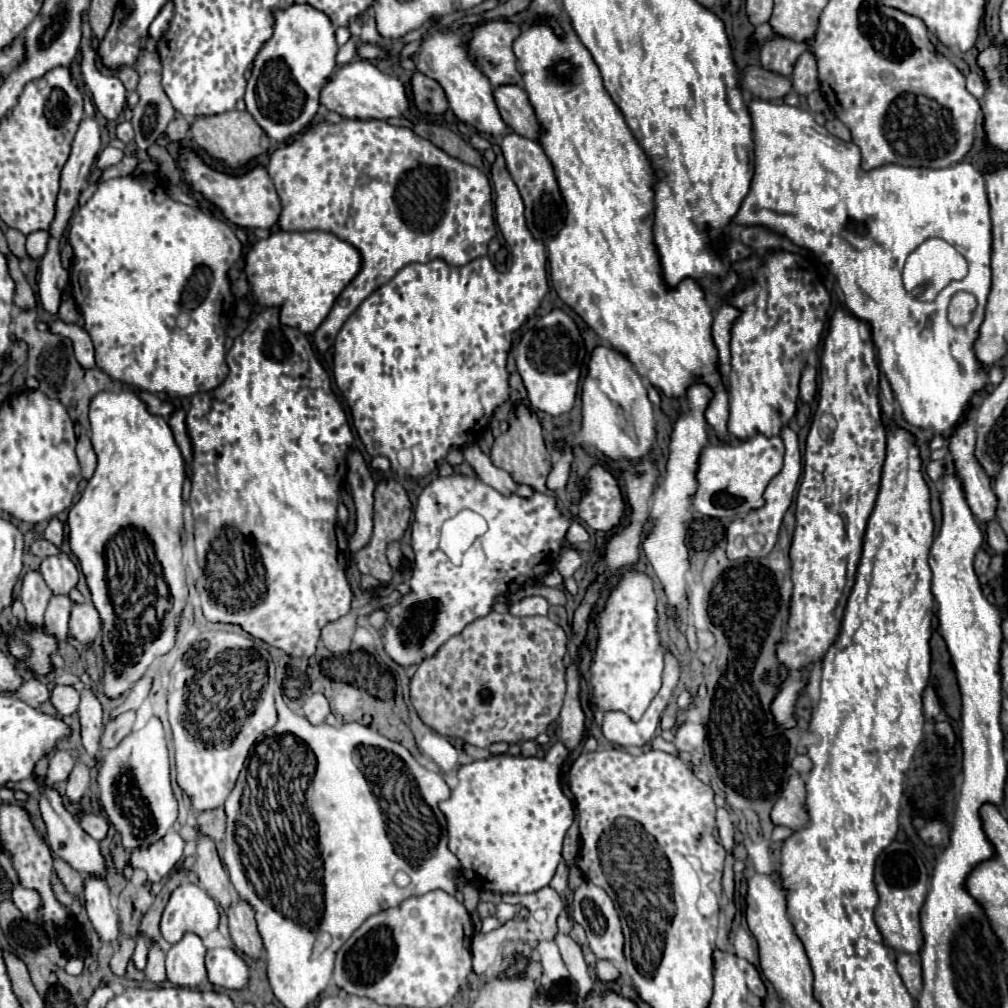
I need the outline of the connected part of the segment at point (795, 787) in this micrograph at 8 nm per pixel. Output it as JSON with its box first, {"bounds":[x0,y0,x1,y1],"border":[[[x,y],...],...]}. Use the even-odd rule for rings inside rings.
{"bounds":[772,773,806,831],"border":[[[794,773],[772,809],[774,825],[784,825],[792,831],[802,829],[802,825],[806,825],[806,809],[802,809],[802,801],[806,801],[806,785],[804,779]]]}

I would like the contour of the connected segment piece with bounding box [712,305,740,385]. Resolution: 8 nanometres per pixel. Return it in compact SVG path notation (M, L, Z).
M722 305L714 317L714 325L712 325L712 335L714 335L714 343L718 347L718 357L720 357L720 373L722 373L722 381L724 385L728 385L728 371L730 371L730 327L734 323L734 319L740 315L738 309L730 307L730 305Z

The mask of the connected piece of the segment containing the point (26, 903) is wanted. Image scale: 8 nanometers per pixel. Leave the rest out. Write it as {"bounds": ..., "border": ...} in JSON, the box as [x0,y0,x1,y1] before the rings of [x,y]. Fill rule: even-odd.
{"bounds":[12,887,40,915],"border":[[[14,887],[12,889],[12,901],[24,915],[32,915],[40,907],[40,895],[36,891],[24,889],[24,887]]]}

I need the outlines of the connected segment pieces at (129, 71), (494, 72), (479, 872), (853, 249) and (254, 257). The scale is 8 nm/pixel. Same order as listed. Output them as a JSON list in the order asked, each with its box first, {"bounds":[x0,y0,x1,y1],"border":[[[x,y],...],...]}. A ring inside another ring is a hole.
[{"bounds":[118,67,138,91],"border":[[[122,67],[118,71],[118,79],[126,85],[128,91],[134,91],[136,85],[138,85],[138,71],[134,67]]]},{"bounds":[466,21,524,87],"border":[[[486,21],[476,25],[470,31],[470,39],[466,43],[468,47],[468,57],[474,61],[474,65],[478,65],[478,69],[488,77],[492,87],[500,87],[500,85],[522,85],[522,77],[518,77],[518,65],[514,61],[514,51],[510,49],[510,45],[514,43],[514,37],[518,37],[518,29],[522,29],[524,23],[510,23],[510,21]]]},{"bounds":[440,741,574,893],"border":[[[558,741],[546,753],[544,759],[538,757],[514,757],[514,755],[492,755],[482,761],[460,767],[460,783],[452,791],[450,799],[440,803],[440,811],[448,821],[448,847],[460,859],[462,871],[476,889],[494,893],[536,893],[546,887],[558,863],[562,861],[562,841],[568,827],[574,821],[574,809],[570,799],[562,793],[558,781],[558,767],[568,759],[568,749]]]},{"bounds":[732,99,992,437],"border":[[[752,99],[748,103],[748,111],[752,115],[752,121],[754,121],[754,147],[756,147],[756,127],[758,127],[758,169],[754,169],[754,179],[752,179],[752,185],[750,185],[750,193],[746,195],[746,199],[742,201],[738,213],[734,215],[732,223],[736,225],[762,225],[762,227],[768,227],[768,229],[774,229],[776,233],[788,237],[794,245],[798,247],[806,247],[810,249],[816,259],[820,263],[824,263],[830,273],[838,279],[838,285],[840,289],[844,291],[844,297],[846,297],[846,305],[848,305],[848,311],[860,319],[860,321],[866,321],[870,325],[870,331],[872,331],[872,343],[876,347],[876,355],[878,355],[878,365],[881,373],[885,375],[886,379],[890,381],[892,385],[892,391],[898,395],[898,403],[902,407],[902,413],[904,413],[904,419],[910,423],[910,425],[916,425],[916,427],[932,427],[940,433],[946,433],[946,437],[950,437],[956,421],[960,417],[964,417],[970,409],[970,399],[974,393],[982,391],[986,387],[986,381],[988,381],[988,375],[986,371],[980,367],[976,355],[974,355],[974,341],[978,337],[978,329],[982,325],[982,319],[984,319],[984,307],[986,307],[986,297],[990,293],[990,243],[992,243],[992,235],[990,235],[990,209],[988,209],[988,197],[986,197],[986,187],[984,187],[984,177],[970,165],[970,163],[954,163],[946,169],[918,169],[918,167],[902,167],[902,165],[882,165],[882,167],[876,167],[872,171],[862,171],[860,167],[860,149],[856,143],[852,141],[842,141],[834,135],[830,135],[826,131],[826,127],[818,125],[812,117],[810,111],[804,111],[800,107],[790,107],[786,103],[770,103],[770,101],[762,101],[762,99]],[[930,237],[940,237],[944,241],[948,241],[950,245],[954,245],[962,255],[964,259],[968,261],[968,275],[962,279],[962,285],[954,285],[954,291],[944,291],[940,293],[940,297],[932,303],[920,303],[918,299],[914,299],[914,295],[906,293],[904,287],[902,287],[902,267],[904,267],[904,259],[926,239]],[[956,291],[968,291],[976,297],[976,309],[972,313],[972,319],[966,327],[952,327],[948,317],[946,317],[946,309],[948,309],[948,303],[950,303],[950,297],[956,293]]]},{"bounds":[244,231,360,333],"border":[[[276,231],[268,239],[256,241],[244,257],[246,277],[254,287],[260,305],[278,307],[280,323],[298,327],[302,333],[314,333],[330,313],[340,291],[360,271],[360,253],[332,233]]]}]

